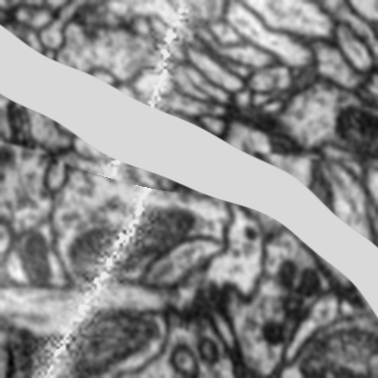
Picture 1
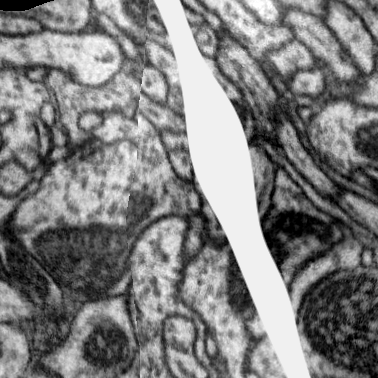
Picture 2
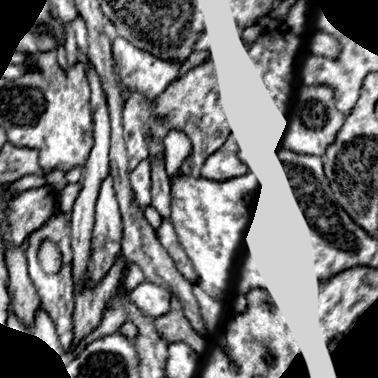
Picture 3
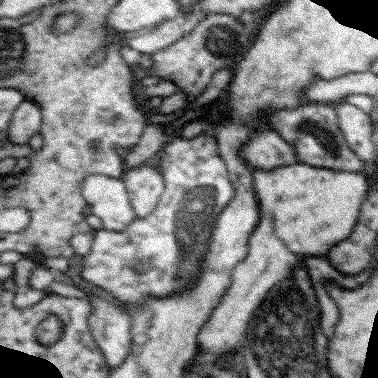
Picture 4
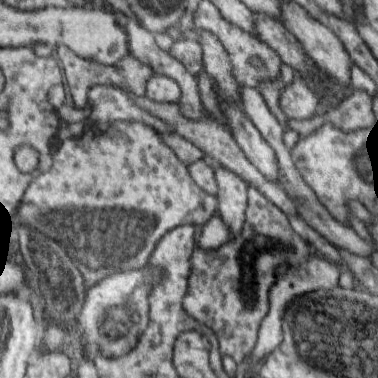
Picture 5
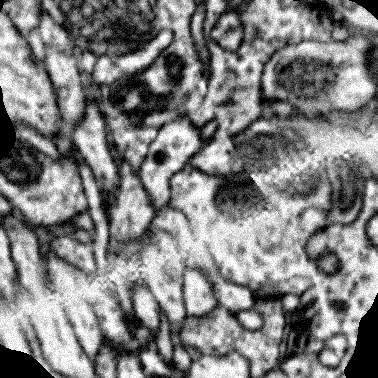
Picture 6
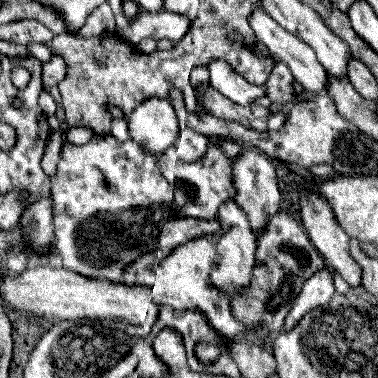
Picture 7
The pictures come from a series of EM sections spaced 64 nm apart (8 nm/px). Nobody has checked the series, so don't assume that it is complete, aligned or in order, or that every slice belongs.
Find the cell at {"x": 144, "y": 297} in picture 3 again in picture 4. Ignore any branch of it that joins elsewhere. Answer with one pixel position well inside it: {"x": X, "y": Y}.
{"x": 109, "y": 199}

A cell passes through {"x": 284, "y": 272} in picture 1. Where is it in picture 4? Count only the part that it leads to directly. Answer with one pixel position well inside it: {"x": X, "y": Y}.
{"x": 314, "y": 129}

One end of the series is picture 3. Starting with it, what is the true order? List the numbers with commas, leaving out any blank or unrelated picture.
3, 5, 2, 6, 1, 7, 4

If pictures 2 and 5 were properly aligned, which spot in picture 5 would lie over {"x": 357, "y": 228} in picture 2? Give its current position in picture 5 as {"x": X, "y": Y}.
{"x": 329, "y": 254}

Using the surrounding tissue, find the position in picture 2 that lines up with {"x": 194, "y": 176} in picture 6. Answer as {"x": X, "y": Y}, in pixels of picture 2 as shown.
{"x": 182, "y": 210}

